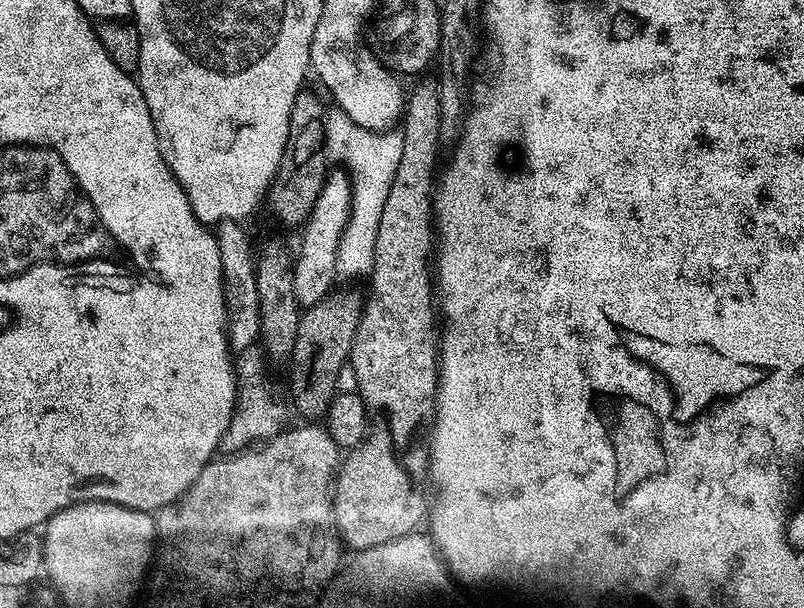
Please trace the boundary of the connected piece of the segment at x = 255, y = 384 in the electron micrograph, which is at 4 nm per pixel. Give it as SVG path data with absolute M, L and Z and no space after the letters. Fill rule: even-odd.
M259 347L245 348L239 353L235 365L236 374L236 410L228 429L224 431L223 447L229 453L240 452L243 448L251 448L263 441L285 431L284 408L276 401L272 388L268 385L268 376L264 373L266 357ZM240 356L240 360L239 360Z

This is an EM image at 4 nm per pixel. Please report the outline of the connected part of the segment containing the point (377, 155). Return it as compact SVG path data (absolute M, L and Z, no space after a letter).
M333 111L324 118L324 150L329 161L337 160L341 164L337 165L352 183L348 224L338 242L336 275L352 280L355 276L367 277L374 266L374 238L378 238L378 222L382 218L382 206L386 206L386 194L390 194L394 174L398 174L404 133L400 130L372 131L354 122L344 111Z

